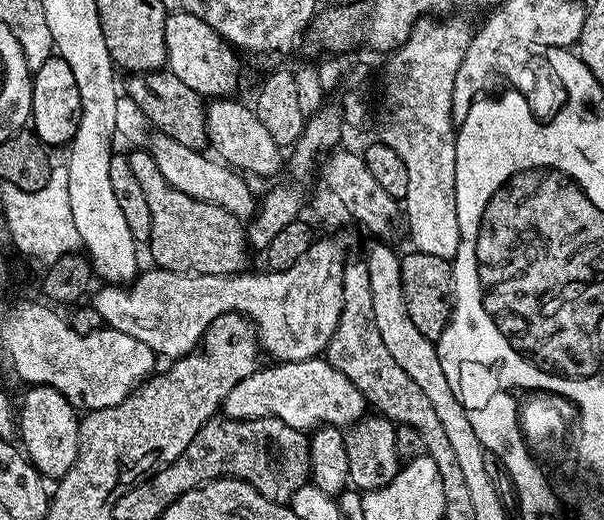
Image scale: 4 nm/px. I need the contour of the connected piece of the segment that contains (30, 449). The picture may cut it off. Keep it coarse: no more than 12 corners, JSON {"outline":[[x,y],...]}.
{"outline":[[34,385],[16,415],[39,475],[60,480],[76,461],[79,412]]}

